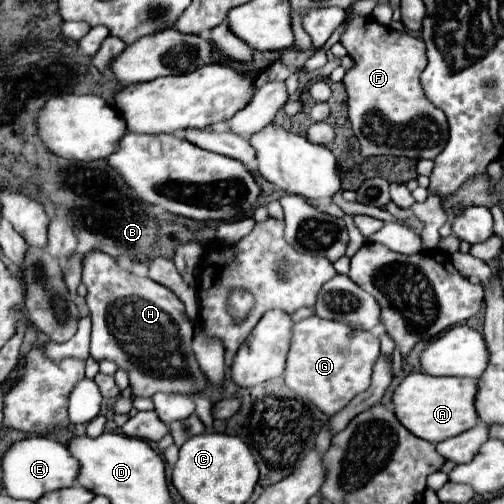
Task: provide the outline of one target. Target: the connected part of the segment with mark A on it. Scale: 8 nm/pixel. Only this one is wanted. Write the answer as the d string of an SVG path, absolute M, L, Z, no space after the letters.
M412 372L396 388L392 404L394 404L394 412L398 420L410 432L414 432L414 436L430 440L430 442L442 442L446 438L458 436L474 428L480 422L476 408L474 408L476 392L478 392L476 378L430 376L424 372Z

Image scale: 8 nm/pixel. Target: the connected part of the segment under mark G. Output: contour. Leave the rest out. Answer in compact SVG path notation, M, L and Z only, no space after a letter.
M316 314L294 324L286 356L284 382L298 396L310 400L326 416L340 412L356 394L370 386L372 368L380 356L380 340L374 332L324 320Z

